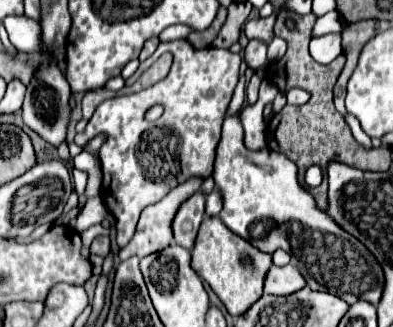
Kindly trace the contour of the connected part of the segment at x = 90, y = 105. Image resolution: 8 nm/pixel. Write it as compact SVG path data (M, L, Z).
M99 88L85 93L85 97L83 97L83 101L81 101L81 105L83 105L83 119L91 119L93 111L97 109L97 105L99 105L101 101L105 101L105 99L114 97L114 95L115 93L113 91L105 88Z

